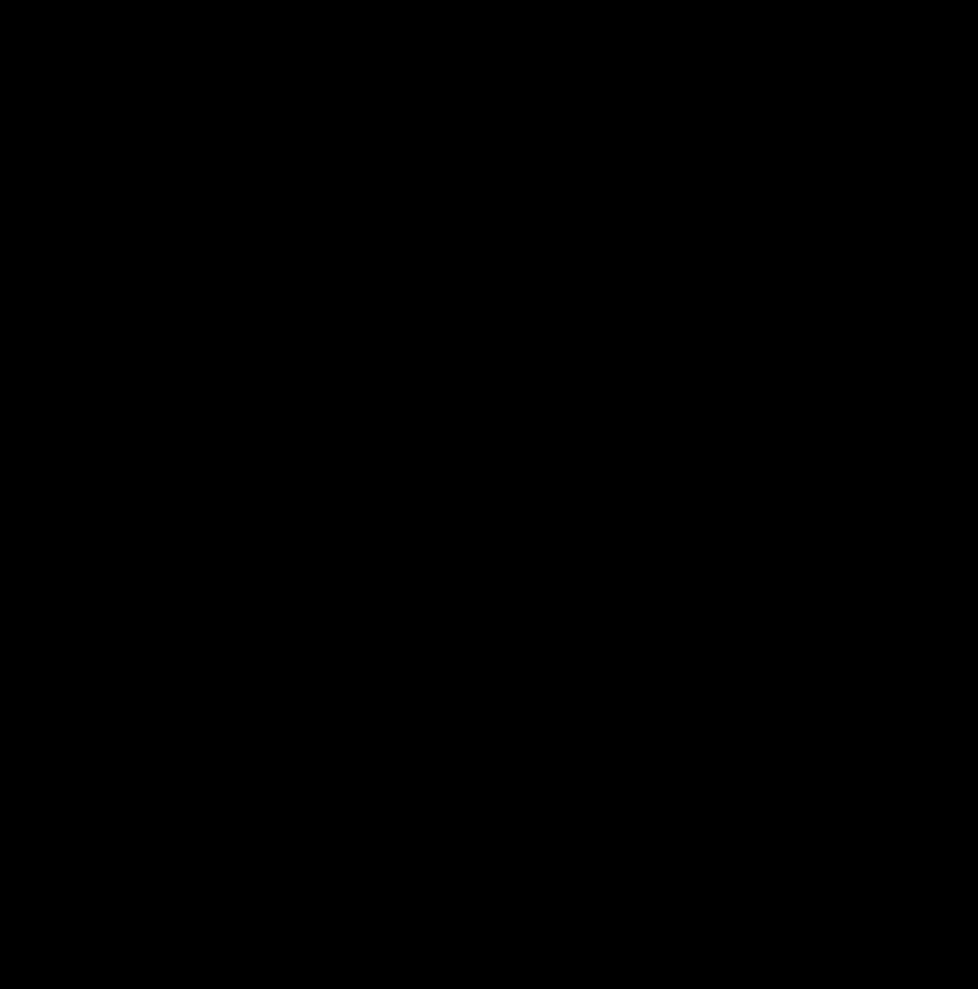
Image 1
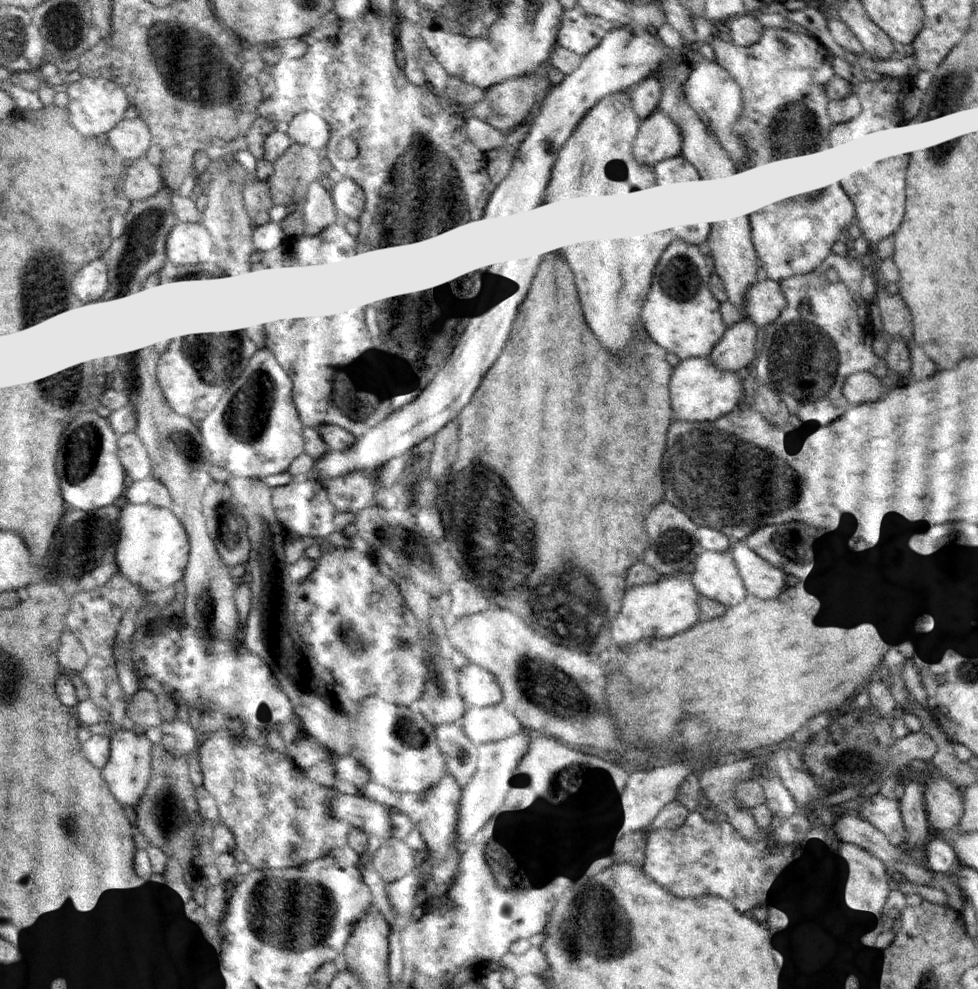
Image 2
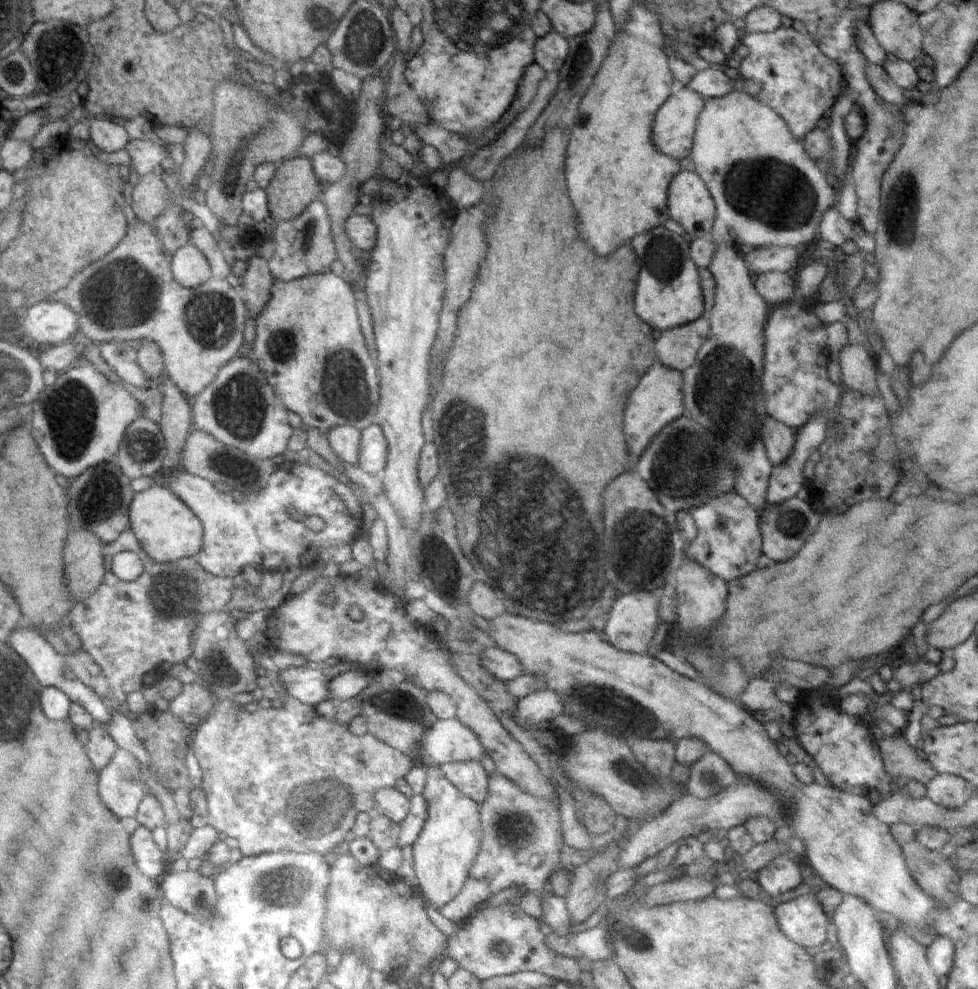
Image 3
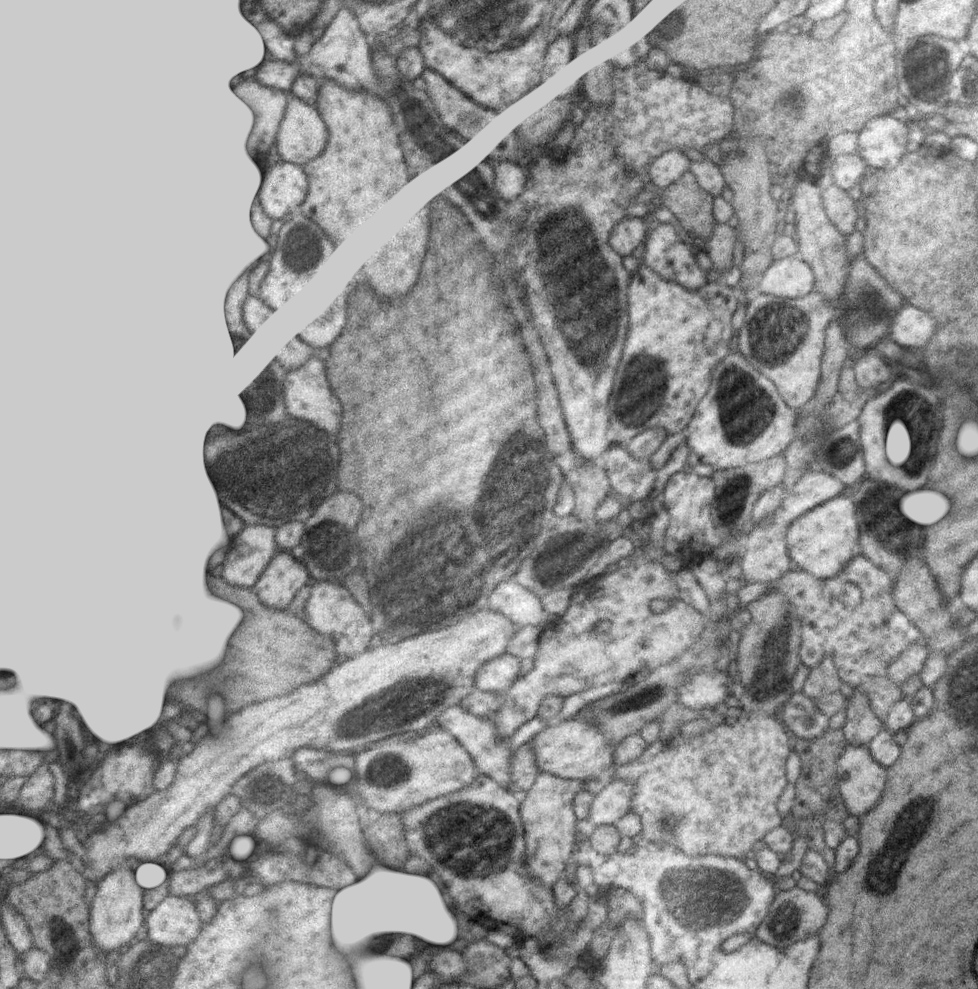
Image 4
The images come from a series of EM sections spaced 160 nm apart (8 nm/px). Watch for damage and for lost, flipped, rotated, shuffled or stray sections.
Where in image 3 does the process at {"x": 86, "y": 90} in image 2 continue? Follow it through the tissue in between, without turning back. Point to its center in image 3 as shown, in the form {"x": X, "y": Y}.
{"x": 110, "y": 138}

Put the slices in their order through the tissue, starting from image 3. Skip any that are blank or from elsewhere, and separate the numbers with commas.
3, 4, 2

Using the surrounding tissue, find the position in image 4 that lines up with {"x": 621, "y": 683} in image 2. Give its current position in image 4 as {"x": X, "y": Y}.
{"x": 367, "y": 675}

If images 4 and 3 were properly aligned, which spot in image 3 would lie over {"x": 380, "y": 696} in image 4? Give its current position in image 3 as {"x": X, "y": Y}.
{"x": 604, "y": 688}

